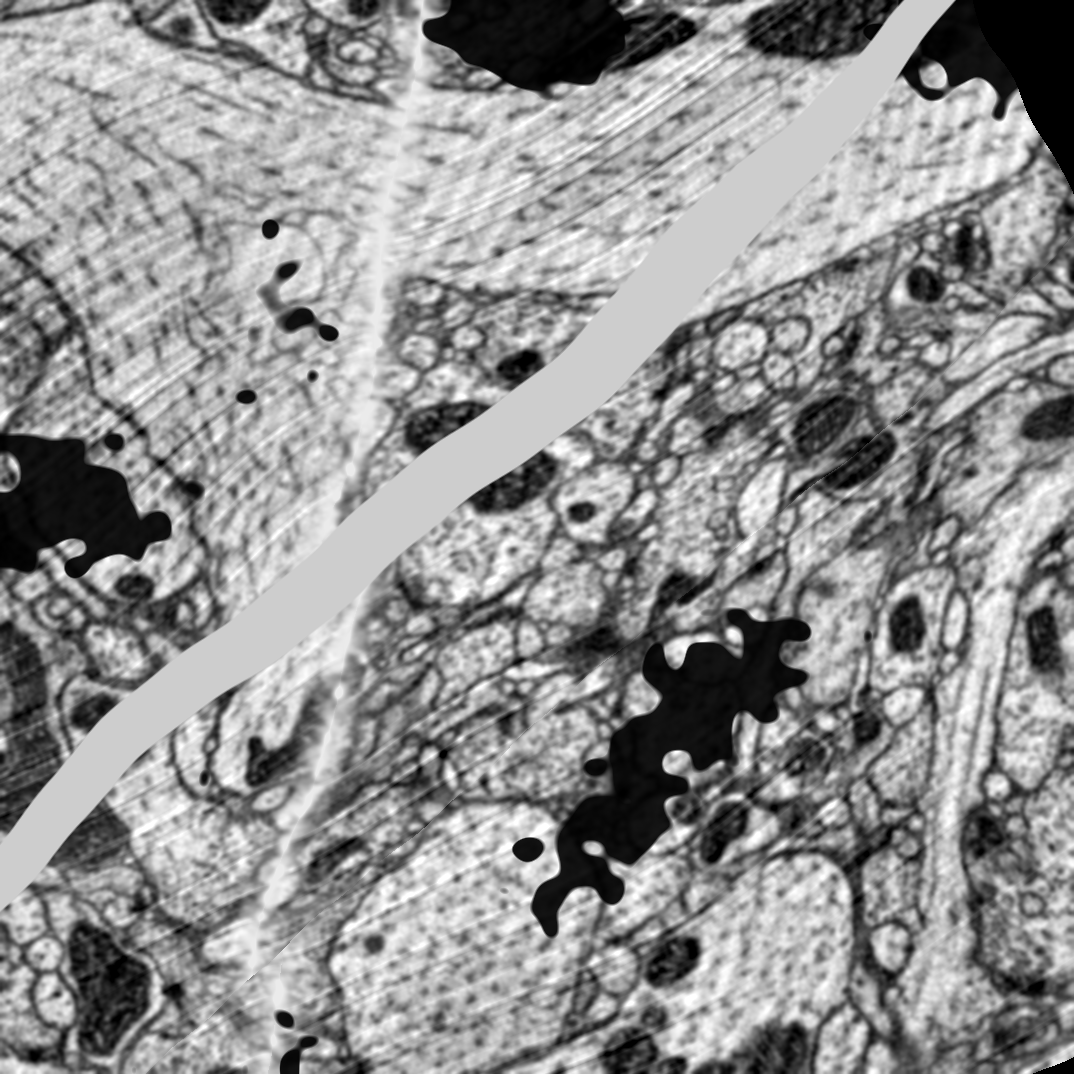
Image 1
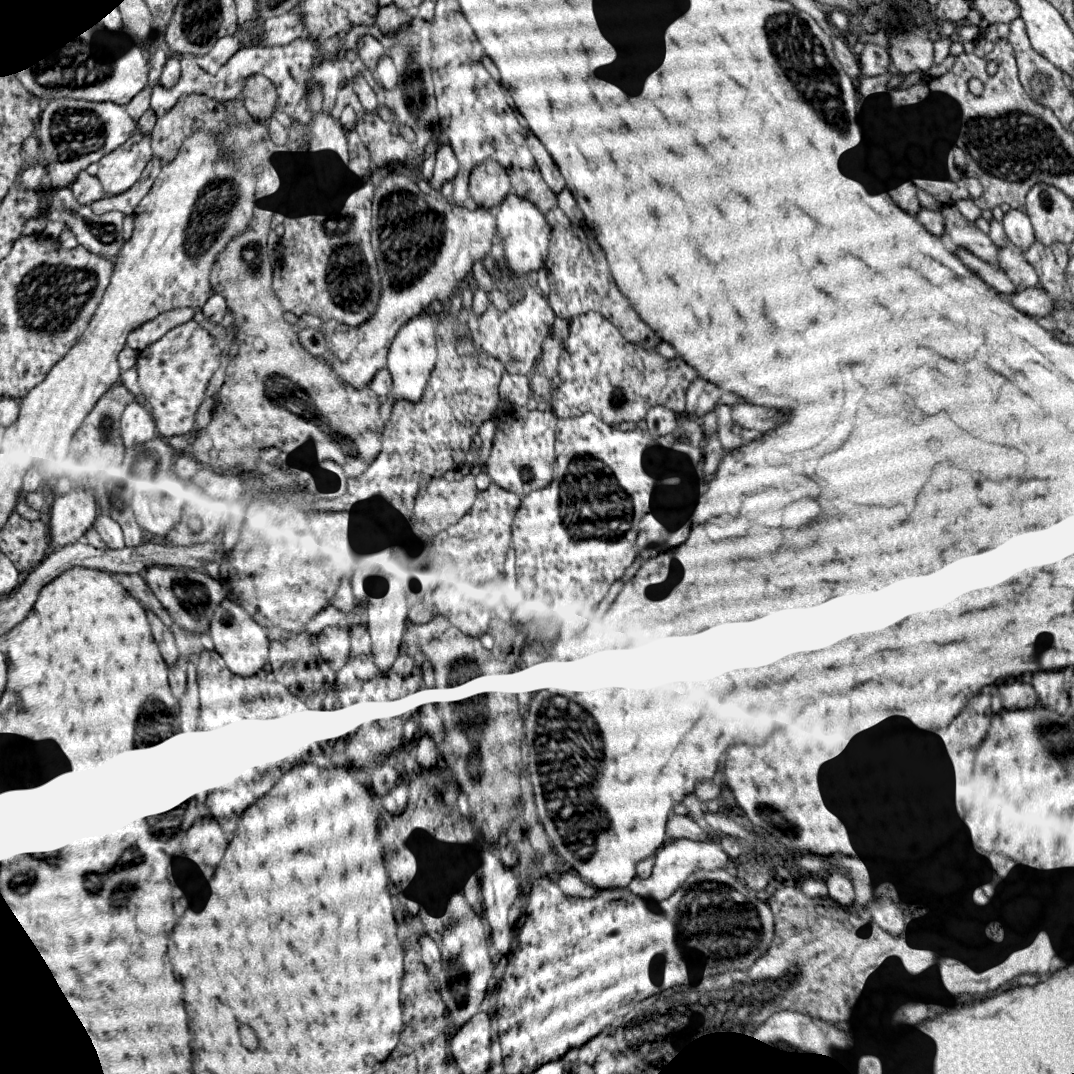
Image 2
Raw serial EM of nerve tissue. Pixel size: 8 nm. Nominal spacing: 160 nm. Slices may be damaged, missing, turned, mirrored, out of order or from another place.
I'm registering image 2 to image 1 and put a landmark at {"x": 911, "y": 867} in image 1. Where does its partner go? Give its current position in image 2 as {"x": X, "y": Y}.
{"x": 17, "y": 517}

